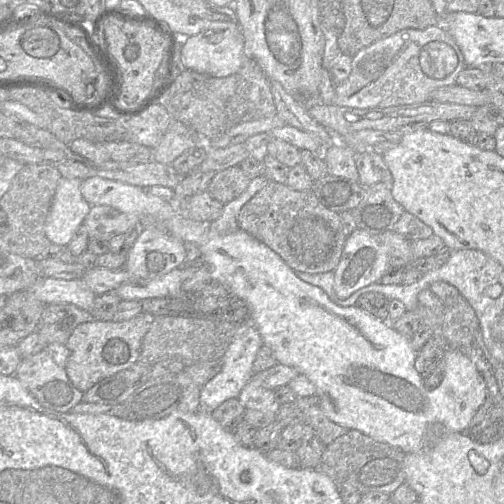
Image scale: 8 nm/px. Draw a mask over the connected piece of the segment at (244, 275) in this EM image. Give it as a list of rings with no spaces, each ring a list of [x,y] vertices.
[[[92,177],[82,181],[80,190],[83,198],[91,206],[106,205],[124,213],[135,214],[141,218],[141,223],[142,219],[146,218],[160,221],[174,237],[180,239],[183,242],[192,242],[197,245],[201,252],[201,262],[208,266],[213,279],[224,286],[232,296],[243,300],[247,304],[250,310],[250,323],[261,335],[263,345],[268,346],[273,351],[278,363],[297,369],[299,374],[306,375],[312,381],[316,387],[315,395],[317,395],[320,399],[320,408],[324,414],[334,423],[339,424],[348,430],[358,430],[373,440],[389,444],[390,446],[401,450],[405,454],[417,453],[423,451],[428,447],[429,444],[431,444],[432,440],[434,439],[434,436],[431,435],[432,428],[434,426],[440,426],[446,431],[464,433],[478,409],[486,401],[488,396],[486,382],[476,366],[466,355],[453,348],[448,348],[445,350],[443,354],[443,379],[437,387],[428,388],[425,385],[424,378],[422,376],[424,370],[420,367],[420,361],[422,361],[422,359],[420,357],[416,359],[417,353],[412,348],[410,339],[397,332],[389,321],[383,321],[356,305],[344,307],[334,303],[322,288],[301,280],[296,275],[296,272],[291,269],[276,252],[274,252],[267,245],[249,235],[245,231],[238,229],[234,233],[225,236],[213,237],[210,233],[209,222],[190,220],[179,213],[174,202],[165,201],[159,197],[153,196],[144,188],[132,186],[119,181],[112,181],[101,177]]]

